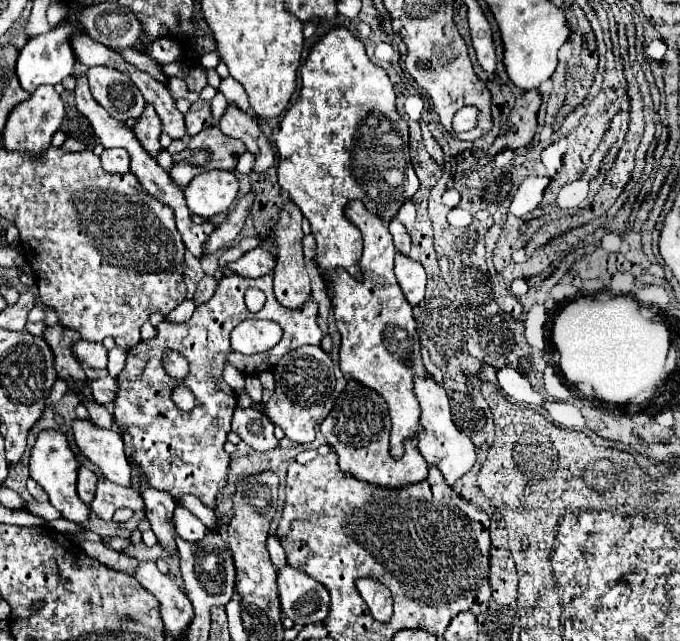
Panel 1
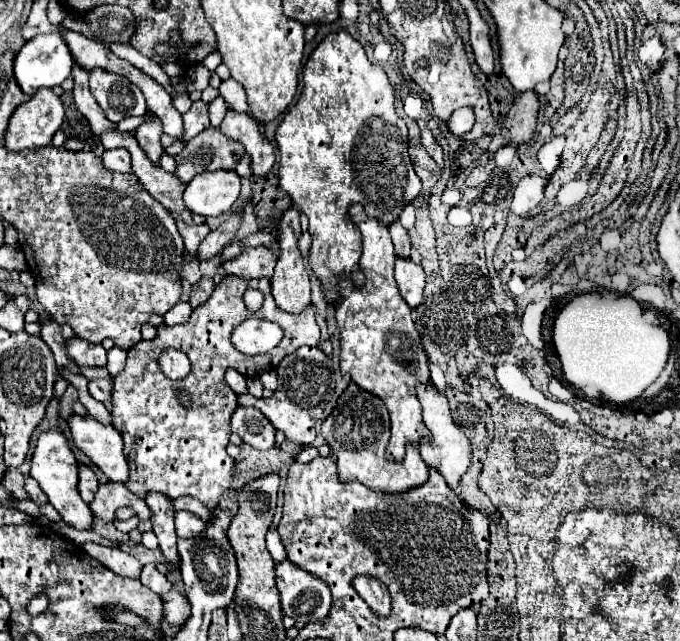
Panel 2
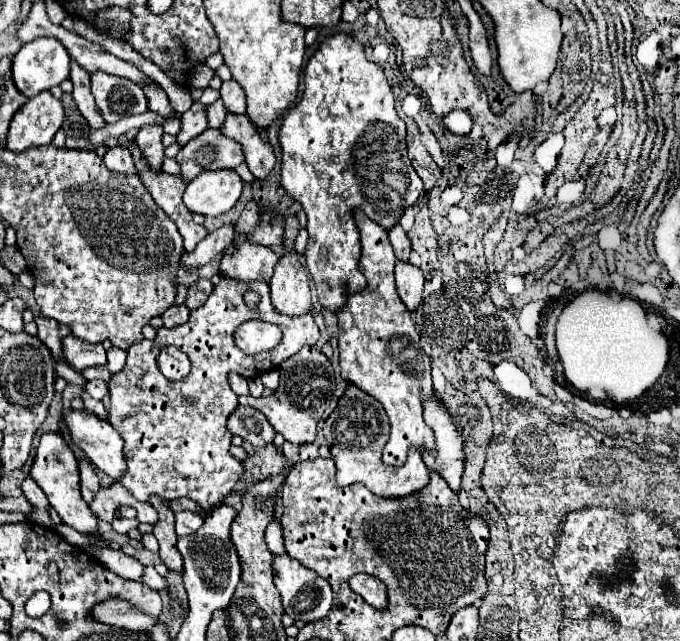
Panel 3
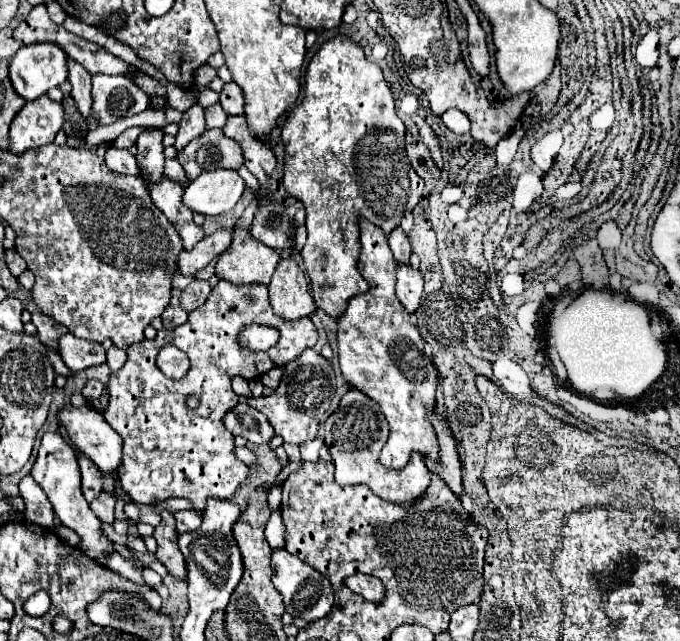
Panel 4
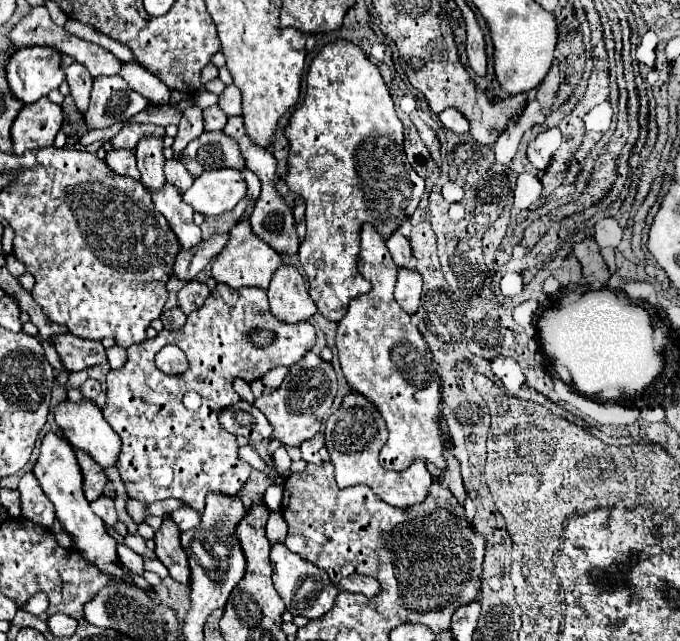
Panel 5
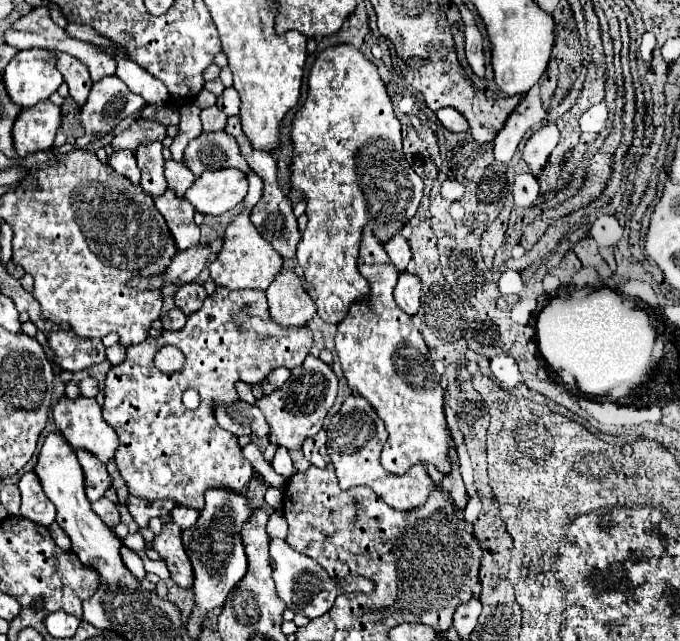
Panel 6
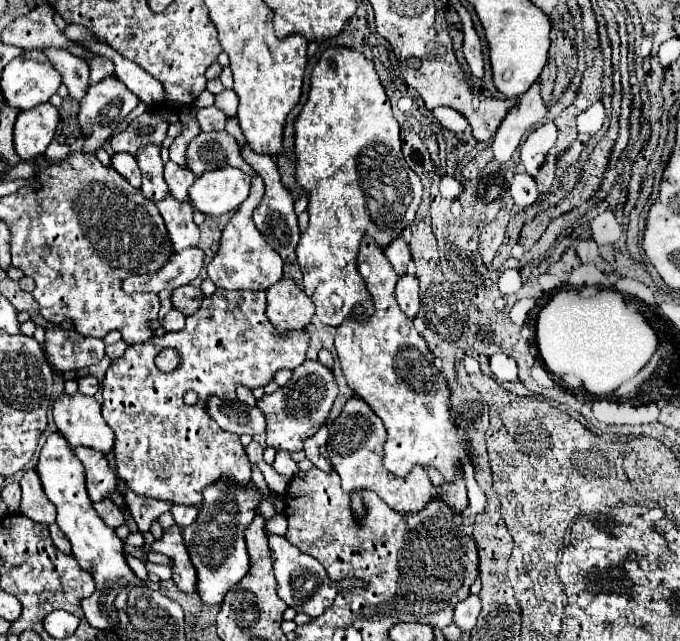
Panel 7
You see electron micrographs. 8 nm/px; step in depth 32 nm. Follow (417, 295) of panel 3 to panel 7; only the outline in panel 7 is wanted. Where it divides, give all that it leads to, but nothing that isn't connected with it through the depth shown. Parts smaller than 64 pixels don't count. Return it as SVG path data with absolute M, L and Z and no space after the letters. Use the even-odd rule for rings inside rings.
M402 276L396 284L396 300L402 308L402 312L414 320L420 308L420 298L418 298L418 280L414 276Z

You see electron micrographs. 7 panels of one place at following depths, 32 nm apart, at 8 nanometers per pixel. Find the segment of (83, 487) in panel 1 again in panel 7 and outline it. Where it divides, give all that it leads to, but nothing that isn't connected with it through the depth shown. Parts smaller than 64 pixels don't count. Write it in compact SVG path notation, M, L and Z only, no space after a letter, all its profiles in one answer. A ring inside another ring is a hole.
M76 446L72 452L82 460L86 468L86 488L90 494L92 502L108 498L108 494L118 492L118 476L110 468L108 458L92 448L86 446Z

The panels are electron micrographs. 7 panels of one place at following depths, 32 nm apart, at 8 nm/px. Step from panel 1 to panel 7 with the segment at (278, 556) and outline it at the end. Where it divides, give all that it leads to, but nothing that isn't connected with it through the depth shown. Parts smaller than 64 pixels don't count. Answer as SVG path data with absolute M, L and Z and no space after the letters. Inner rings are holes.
M282 514L270 518L270 520L266 522L266 530L272 532L272 534L280 534L280 536L284 536L284 534L286 534L286 518L284 518Z

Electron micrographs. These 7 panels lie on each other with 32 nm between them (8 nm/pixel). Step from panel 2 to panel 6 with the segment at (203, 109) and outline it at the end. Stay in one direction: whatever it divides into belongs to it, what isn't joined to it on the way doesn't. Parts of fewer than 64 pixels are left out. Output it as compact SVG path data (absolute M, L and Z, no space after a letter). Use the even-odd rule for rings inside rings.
M184 104L180 108L180 132L174 138L172 146L170 146L170 154L172 160L176 162L184 162L184 148L188 146L188 142L196 136L202 134L202 124L200 124L200 108L196 104Z

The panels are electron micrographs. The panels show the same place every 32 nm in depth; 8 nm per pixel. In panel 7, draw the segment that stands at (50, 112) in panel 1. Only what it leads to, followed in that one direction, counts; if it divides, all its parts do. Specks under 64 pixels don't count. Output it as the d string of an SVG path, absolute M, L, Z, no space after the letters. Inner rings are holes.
M46 102L30 112L20 112L14 124L14 148L22 160L34 160L44 154L54 138L60 116L58 110Z

